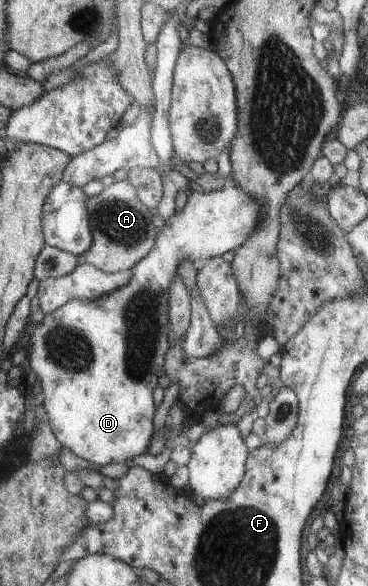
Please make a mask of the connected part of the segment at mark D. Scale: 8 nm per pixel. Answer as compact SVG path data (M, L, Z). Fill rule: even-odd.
M234 184L233 187L221 188L220 190L211 191L211 192L200 191L199 189L193 187L192 189L189 190L187 194L186 202L184 206L181 208L181 210L178 212L174 211L174 213L172 213L172 215L170 215L168 219L164 220L164 225L162 226L161 231L157 231L157 234L155 237L155 243L152 246L152 249L148 251L148 253L144 255L144 257L142 257L142 259L140 259L138 263L134 263L134 265L132 265L130 269L130 273L132 273L132 275L130 275L130 279L128 279L128 283L124 283L122 287L116 287L114 291L110 291L106 294L102 294L100 297L97 297L96 299L93 299L93 300L80 300L80 299L68 300L66 303L64 303L64 305L61 305L60 307L57 307L56 309L54 309L54 311L51 311L50 313L44 315L42 317L41 323L34 322L35 324L38 324L36 325L36 327L27 326L27 327L33 327L33 328L31 328L32 330L28 328L28 331L26 332L29 334L28 342L30 343L30 346L28 347L28 356L26 357L27 364L26 364L25 371L32 370L35 374L36 381L37 381L37 384L36 384L37 387L36 387L35 392L38 395L39 402L41 403L43 409L45 410L46 420L52 431L52 434L56 438L57 442L60 443L61 447L66 447L66 449L69 449L70 451L72 451L72 453L76 455L76 457L81 457L85 461L88 460L90 461L90 463L96 463L96 465L100 465L100 466L108 465L108 463L122 463L124 461L128 461L128 459L131 460L133 457L136 457L136 455L140 455L141 453L145 453L147 451L149 442L151 440L152 431L154 431L154 425L152 425L152 417L154 417L154 411L156 410L156 405L154 405L154 401L152 400L152 391L154 387L156 387L158 377L162 374L162 371L164 370L164 367L163 367L164 362L165 362L164 355L166 355L166 350L168 349L168 346L169 346L168 338L167 338L169 334L168 293L166 293L166 291L168 291L168 287L170 287L170 283L172 283L172 277L176 275L176 269L178 269L178 263L180 263L180 261L192 261L192 263L196 263L196 261L202 261L202 259L210 259L211 257L214 257L214 256L221 256L222 253L226 253L226 251L235 250L237 247L240 247L240 243L244 243L244 239L248 239L248 237L250 237L250 233L252 233L252 231L254 231L254 229L258 227L258 223L260 223L260 217L262 217L262 213L260 213L260 209L262 209L262 207L260 207L260 205L258 205L258 203L256 203L256 201L254 201L254 199L252 199L252 197L250 197L248 193L246 193L246 191L240 191L240 187L236 187L236 184Z

